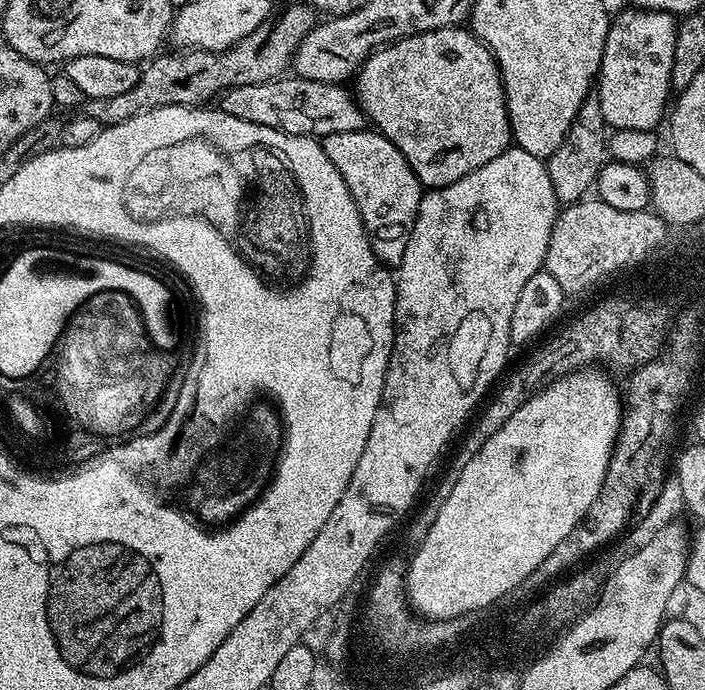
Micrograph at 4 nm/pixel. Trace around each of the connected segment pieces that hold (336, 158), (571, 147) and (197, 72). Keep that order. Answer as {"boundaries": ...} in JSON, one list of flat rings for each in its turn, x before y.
{"boundaries":[[[359,128,346,134,330,134,323,137,322,143,326,158,338,166,338,174,342,174,358,206,374,254,386,266,399,266,402,254,406,254,406,242,410,242,422,195,422,185,414,170,410,170,392,141,375,130]],[[593,90,584,99,582,106,578,106,578,114,574,114,574,122,570,122,566,138,562,138,562,146,546,157,550,182,554,185,554,194,561,205,567,206,585,199,595,189,598,174,610,159,608,135,610,129,602,115,600,94]],[[292,2,289,8,284,8,279,12,280,9,269,16,266,22,262,22,262,26,258,26,258,30,254,30,254,34,242,38,234,46,221,52,207,52,201,48,194,48,191,50,171,50,172,52,168,53,165,51,163,54,151,57,150,63,147,65,149,68,145,67,141,71,134,90,126,90,126,94,117,94,114,98,85,99,82,105,83,111,90,118,95,118,103,127,109,128,118,122,138,118,138,114,146,114,146,110,158,110,162,106,186,106,187,108,204,106,215,101,227,88,254,86,267,80,281,79,287,73,284,71,289,71,302,38,306,38,306,34,318,23,318,16,312,9,302,6,299,2]]]}

